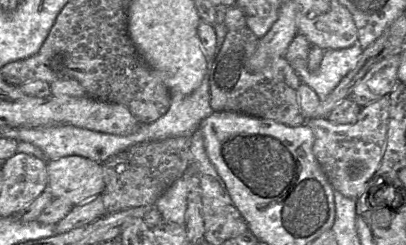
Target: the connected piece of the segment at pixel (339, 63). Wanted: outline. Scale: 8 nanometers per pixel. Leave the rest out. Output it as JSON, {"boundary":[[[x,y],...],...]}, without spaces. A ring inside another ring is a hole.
{"boundary":[[[359,44],[345,49],[326,50],[319,69],[314,72],[297,70],[297,74],[301,82],[312,88],[322,102],[356,68],[362,53]]]}

